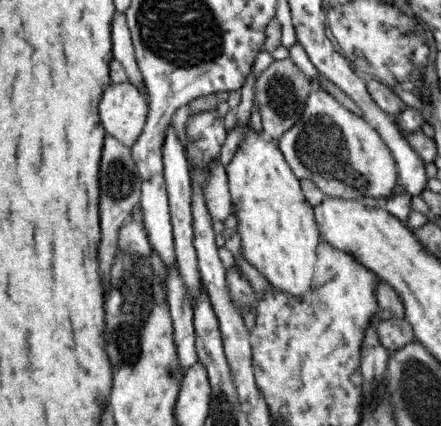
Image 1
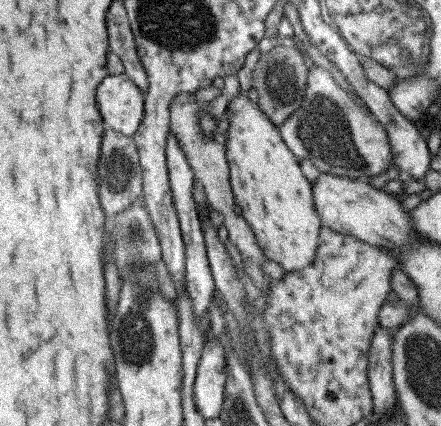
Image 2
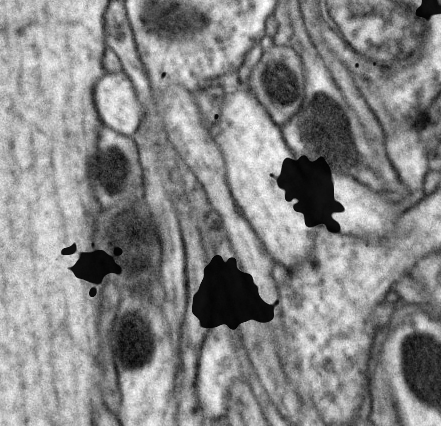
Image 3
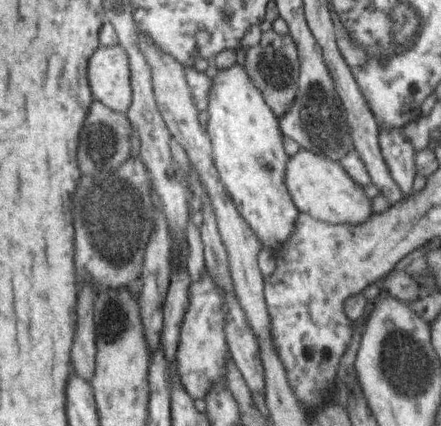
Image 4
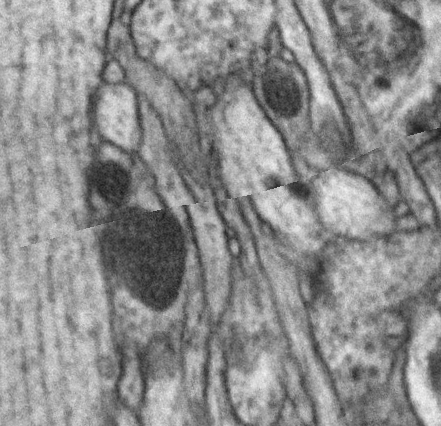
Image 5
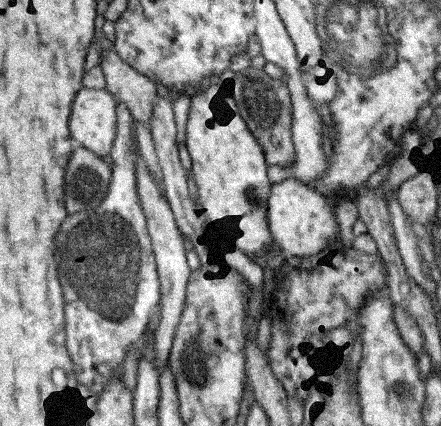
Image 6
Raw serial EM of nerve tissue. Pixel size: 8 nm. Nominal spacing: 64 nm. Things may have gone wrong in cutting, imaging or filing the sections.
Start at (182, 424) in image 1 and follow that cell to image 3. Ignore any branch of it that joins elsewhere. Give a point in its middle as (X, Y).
(218, 368)

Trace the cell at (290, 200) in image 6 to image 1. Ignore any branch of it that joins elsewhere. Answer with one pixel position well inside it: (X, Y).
(434, 299)

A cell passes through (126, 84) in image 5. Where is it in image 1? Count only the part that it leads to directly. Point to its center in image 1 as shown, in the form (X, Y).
(124, 112)

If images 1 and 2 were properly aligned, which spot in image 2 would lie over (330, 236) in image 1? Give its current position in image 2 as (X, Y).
(336, 220)

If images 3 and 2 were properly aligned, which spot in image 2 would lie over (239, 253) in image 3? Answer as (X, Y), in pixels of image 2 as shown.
(239, 253)

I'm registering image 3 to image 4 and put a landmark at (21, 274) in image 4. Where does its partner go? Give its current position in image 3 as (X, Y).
(38, 303)

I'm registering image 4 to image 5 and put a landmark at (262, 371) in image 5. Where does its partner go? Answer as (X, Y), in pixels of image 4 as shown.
(214, 343)

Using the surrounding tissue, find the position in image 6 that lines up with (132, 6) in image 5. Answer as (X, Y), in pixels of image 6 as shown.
(116, 14)

